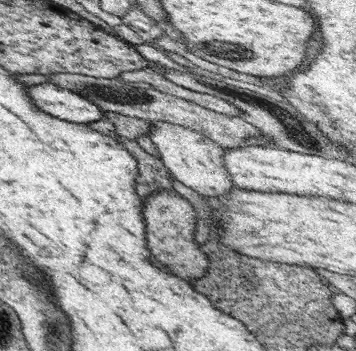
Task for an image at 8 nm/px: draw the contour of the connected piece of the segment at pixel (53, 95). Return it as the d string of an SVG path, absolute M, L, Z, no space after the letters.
M48 82L26 87L37 108L50 116L75 124L90 125L104 118L104 111L84 96Z

